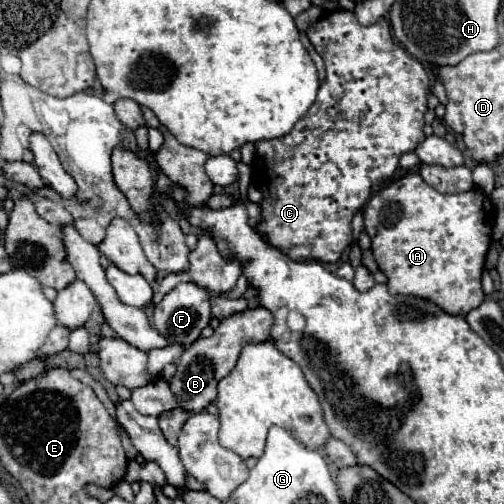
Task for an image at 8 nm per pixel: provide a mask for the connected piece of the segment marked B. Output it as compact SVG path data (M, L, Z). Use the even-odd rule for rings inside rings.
M248 308L246 312L242 312L242 316L230 316L230 318L222 320L210 338L198 338L180 356L178 370L176 370L174 378L168 380L178 404L176 404L176 408L160 414L160 428L170 444L175 446L178 444L178 436L182 432L182 426L186 424L186 420L192 414L206 412L208 404L216 400L216 384L224 376L228 376L230 370L236 366L244 344L252 344L252 342L258 344L258 342L268 340L270 326L272 326L272 314L266 308Z

